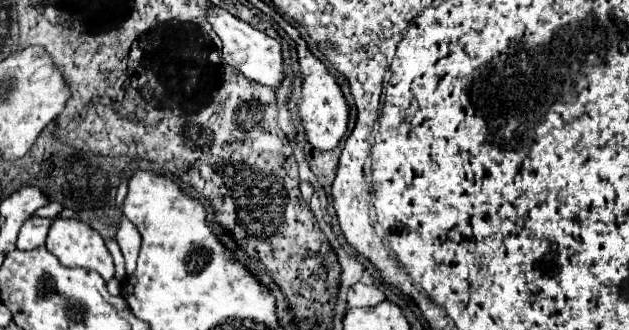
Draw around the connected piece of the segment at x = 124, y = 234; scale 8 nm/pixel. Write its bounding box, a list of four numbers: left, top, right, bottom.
[117,216,141,276]

